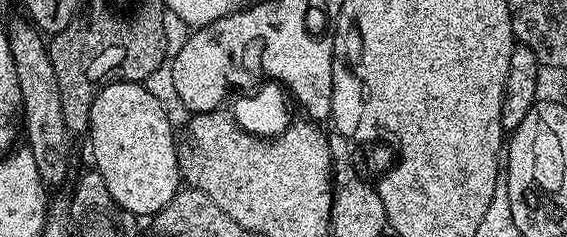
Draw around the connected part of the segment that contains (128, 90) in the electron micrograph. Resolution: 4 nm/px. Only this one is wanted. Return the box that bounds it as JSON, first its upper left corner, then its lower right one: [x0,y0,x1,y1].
[87,82,181,216]

